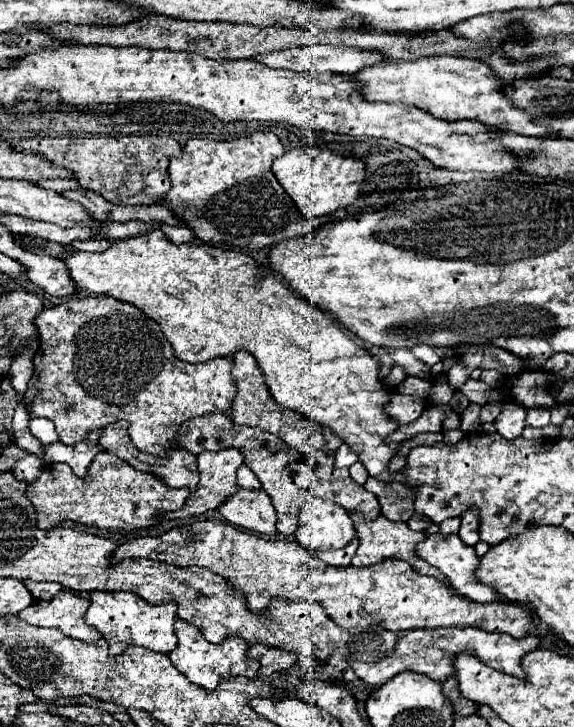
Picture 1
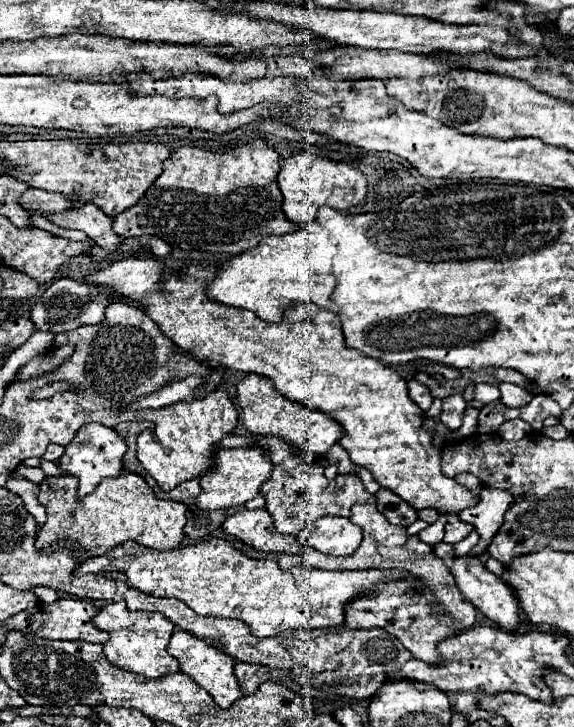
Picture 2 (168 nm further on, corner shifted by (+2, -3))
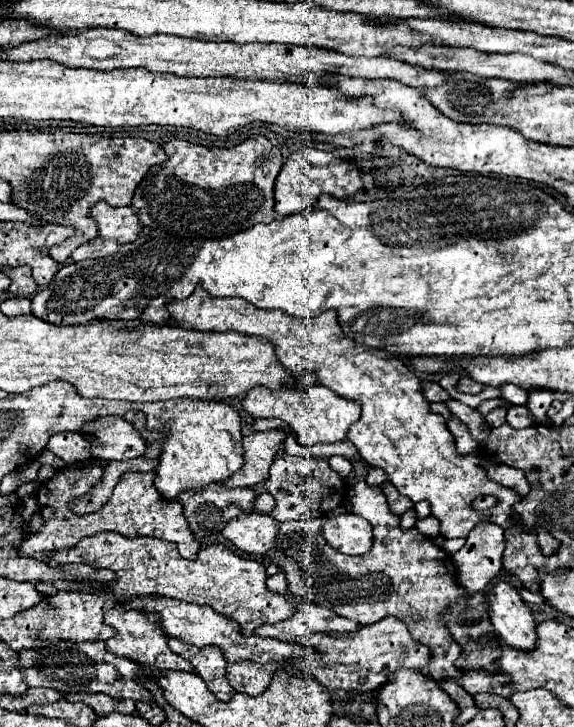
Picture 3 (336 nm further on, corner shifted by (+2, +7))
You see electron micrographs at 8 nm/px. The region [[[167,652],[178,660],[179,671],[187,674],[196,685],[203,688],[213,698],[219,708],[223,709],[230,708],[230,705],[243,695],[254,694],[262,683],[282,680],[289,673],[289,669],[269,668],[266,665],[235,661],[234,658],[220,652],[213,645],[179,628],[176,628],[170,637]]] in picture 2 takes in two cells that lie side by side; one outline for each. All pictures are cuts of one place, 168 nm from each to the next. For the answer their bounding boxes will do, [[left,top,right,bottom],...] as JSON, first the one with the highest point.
[[167,628,243,708],[234,661,289,695]]

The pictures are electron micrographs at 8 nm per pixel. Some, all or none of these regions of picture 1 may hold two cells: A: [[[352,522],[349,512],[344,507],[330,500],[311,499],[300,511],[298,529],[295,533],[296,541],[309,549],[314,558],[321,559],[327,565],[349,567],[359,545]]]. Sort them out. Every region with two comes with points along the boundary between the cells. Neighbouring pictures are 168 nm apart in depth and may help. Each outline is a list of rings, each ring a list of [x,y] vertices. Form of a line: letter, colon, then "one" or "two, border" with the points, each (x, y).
A: two, border (355, 539), (341, 548), (309, 550)

